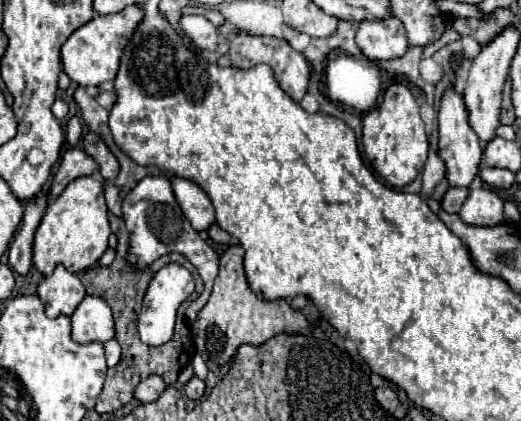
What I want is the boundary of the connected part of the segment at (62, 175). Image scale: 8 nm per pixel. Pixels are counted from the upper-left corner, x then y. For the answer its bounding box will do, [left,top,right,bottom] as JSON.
[50,148,98,200]

